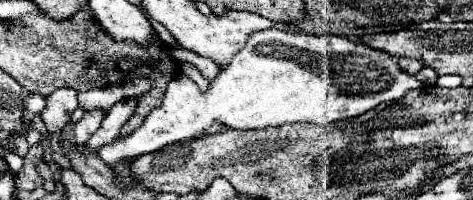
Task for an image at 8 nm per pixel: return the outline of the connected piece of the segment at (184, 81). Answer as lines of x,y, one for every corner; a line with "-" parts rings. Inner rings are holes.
273,27
253,33
247,45
209,83
207,91
201,91
187,75
177,75
177,79
167,85
163,105
153,109
131,135
117,137
117,141
101,147
99,155
107,165
135,159
159,151
169,143
199,139
213,123
229,129
263,129
301,121
329,125
357,117
379,103
401,99
415,87
421,87
421,83
397,67
397,57
347,37
317,37
-
301,51
321,55
321,71
315,73
303,67
301,63
307,59
301,59

